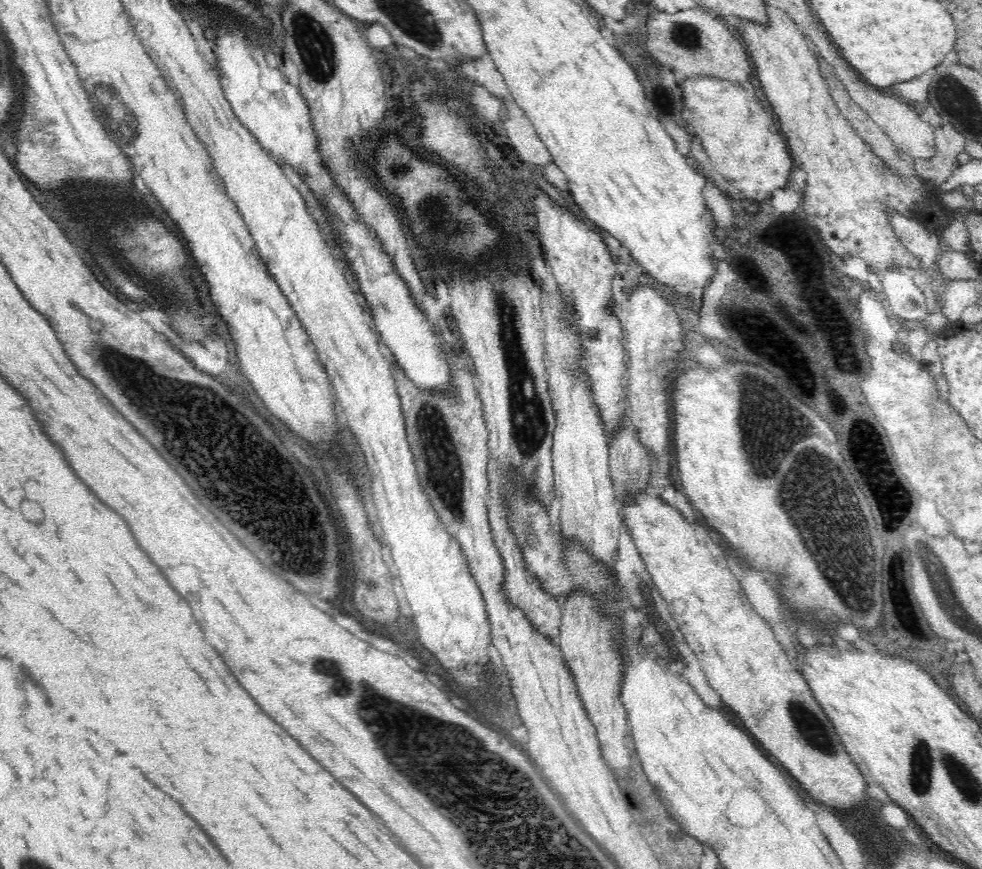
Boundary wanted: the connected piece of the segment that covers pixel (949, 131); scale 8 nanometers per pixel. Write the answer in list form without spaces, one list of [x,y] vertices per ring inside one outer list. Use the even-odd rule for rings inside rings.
[[[944,123],[935,131],[936,154],[932,158],[914,159],[919,178],[924,178],[936,187],[946,188],[946,180],[959,166],[956,156],[964,152],[966,138],[950,123]]]

